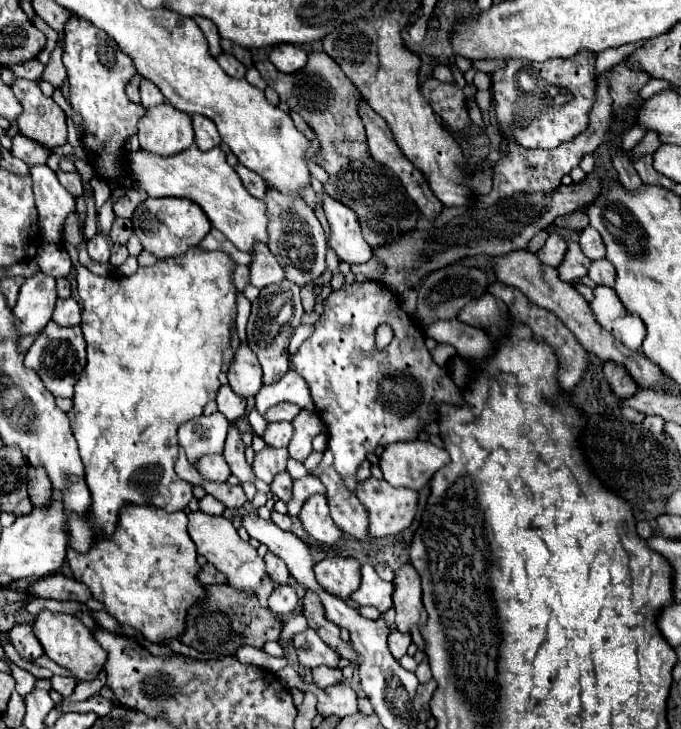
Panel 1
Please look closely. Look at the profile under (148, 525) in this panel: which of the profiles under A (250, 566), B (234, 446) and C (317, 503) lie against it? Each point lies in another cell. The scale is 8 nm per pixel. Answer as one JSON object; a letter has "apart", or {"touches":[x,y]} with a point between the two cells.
{"A":{"touches":[190,537]},"B":"apart","C":"apart"}

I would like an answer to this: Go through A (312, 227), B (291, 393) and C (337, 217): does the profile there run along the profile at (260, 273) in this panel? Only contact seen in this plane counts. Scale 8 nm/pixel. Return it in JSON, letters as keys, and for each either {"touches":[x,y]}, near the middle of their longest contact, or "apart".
{"A":{"touches":[277,260]},"B":"apart","C":"apart"}

